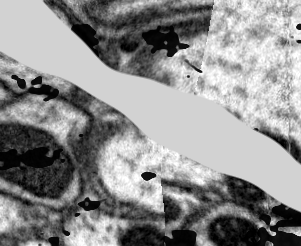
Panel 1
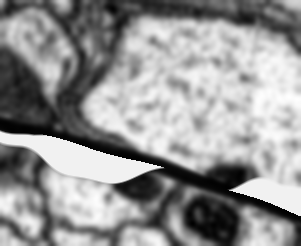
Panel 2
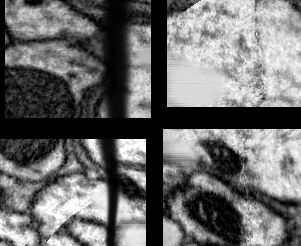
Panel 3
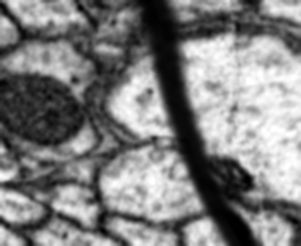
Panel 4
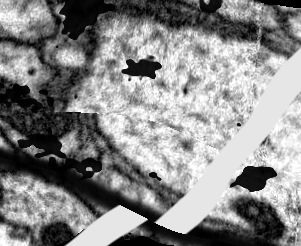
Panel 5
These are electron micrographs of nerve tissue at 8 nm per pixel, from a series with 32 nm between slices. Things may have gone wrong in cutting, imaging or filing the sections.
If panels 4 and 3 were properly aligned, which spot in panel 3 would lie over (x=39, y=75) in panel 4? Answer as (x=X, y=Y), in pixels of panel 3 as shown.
(x=30, y=68)

